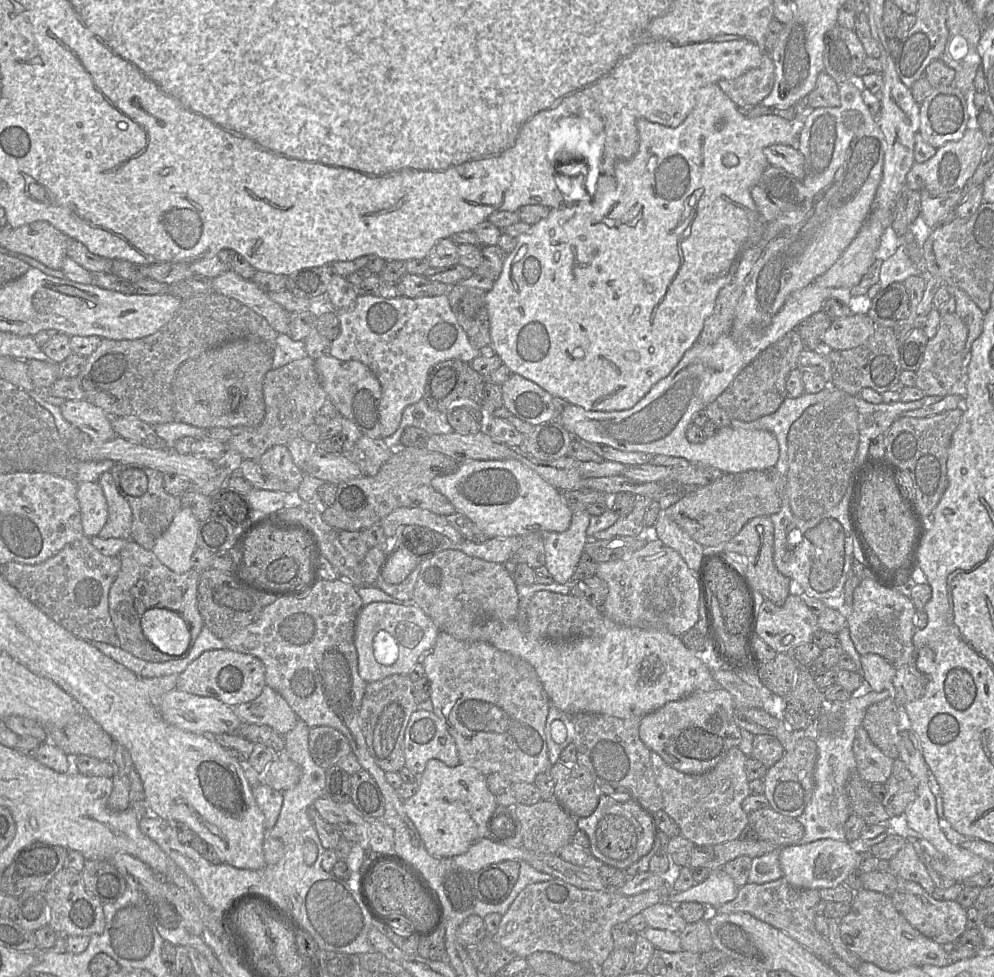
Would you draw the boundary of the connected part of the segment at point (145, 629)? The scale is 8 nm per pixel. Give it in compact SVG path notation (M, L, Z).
M151 608L142 615L141 628L144 636L162 653L181 656L189 652L189 627L176 612Z

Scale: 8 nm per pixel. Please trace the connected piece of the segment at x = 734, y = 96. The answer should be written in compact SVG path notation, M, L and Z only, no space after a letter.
M765 49L758 67L746 71L735 79L722 79L717 84L739 107L760 104L770 94L774 84L774 63L771 54Z

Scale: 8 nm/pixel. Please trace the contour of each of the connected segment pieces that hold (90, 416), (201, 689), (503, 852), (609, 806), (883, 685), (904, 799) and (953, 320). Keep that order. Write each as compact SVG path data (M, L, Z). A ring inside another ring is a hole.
M86 399L65 400L60 409L67 422L93 441L107 441L116 436L111 425L111 416Z
M226 648L203 652L178 675L176 689L202 697L212 697L228 706L236 707L239 704L250 702L257 698L266 685L265 666L260 659Z
M483 838L470 846L464 854L457 855L452 859L458 867L475 873L490 864L502 861L525 861L524 852L527 851L524 847L511 847Z
M601 794L596 810L588 817L576 818L576 825L588 836L588 853L596 861L625 870L648 854L653 847L652 816L634 799L616 800Z
M876 654L862 655L860 659L863 682L867 682L872 691L882 692L893 686L892 680L896 674L894 666Z
M900 758L894 760L885 788L881 803L891 819L898 819L917 797L917 780Z
M955 312L941 315L937 333L928 340L923 361L915 372L917 375L915 387L922 390L925 396L944 397L950 394L953 385L963 374L967 374L969 363L969 359L966 358L967 336L967 326Z

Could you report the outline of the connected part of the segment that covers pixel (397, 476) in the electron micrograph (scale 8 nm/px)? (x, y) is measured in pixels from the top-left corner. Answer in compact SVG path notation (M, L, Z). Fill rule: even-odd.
M397 448L375 476L361 475L337 484L335 501L331 506L322 507L322 519L337 531L360 532L379 525L385 516L401 507L422 508L441 516L452 515L456 512L455 507L433 488L431 482L435 477L455 472L458 465L453 458L426 448Z

